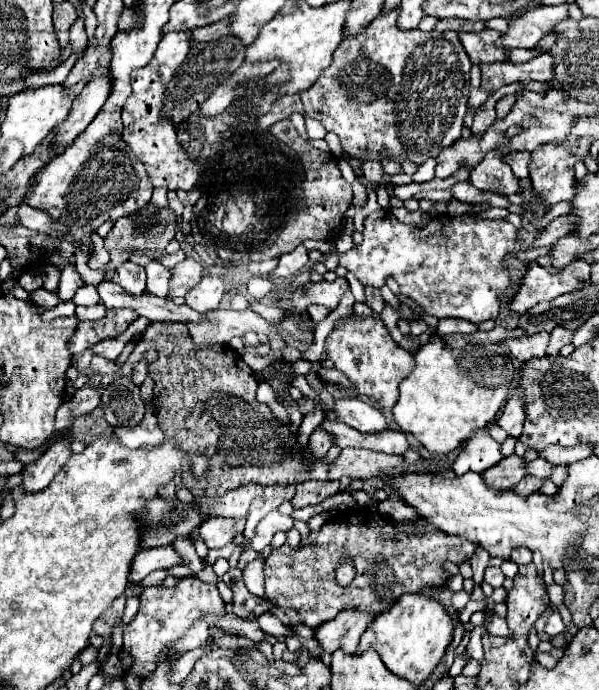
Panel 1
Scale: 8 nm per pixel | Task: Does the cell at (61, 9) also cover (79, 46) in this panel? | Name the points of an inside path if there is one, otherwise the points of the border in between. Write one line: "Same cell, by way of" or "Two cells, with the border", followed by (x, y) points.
Two cells, with the border (69, 43), (70, 27), (73, 25), (73, 22), (77, 20), (78, 15)

